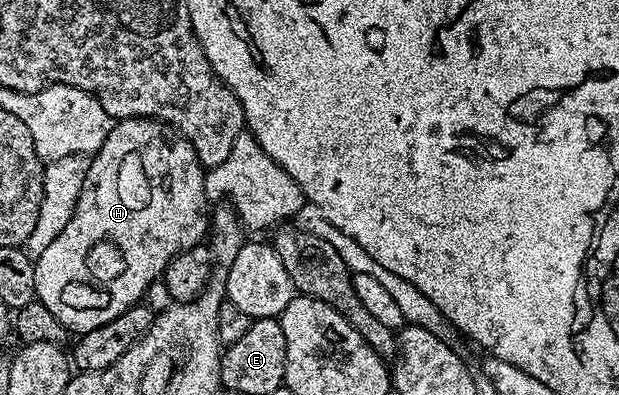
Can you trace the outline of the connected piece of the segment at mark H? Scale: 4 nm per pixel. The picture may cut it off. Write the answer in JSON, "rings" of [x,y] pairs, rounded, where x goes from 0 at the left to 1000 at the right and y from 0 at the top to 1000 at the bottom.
{"rings":[[[244,296],[195,301],[183,309],[179,337],[171,347],[171,357],[165,357],[160,382],[147,395],[145,405],[139,453],[132,466],[131,494],[126,499],[124,524],[120,529],[118,547],[113,549],[111,567],[57,658],[58,757],[68,772],[74,772],[74,782],[81,782],[81,792],[87,792],[87,803],[94,803],[97,820],[116,843],[158,833],[158,823],[171,823],[171,813],[184,813],[184,803],[191,803],[191,792],[221,775],[231,759],[226,754],[239,737],[239,716],[249,714],[250,706],[254,714],[263,699],[273,661],[291,635],[325,623],[339,585],[339,506],[330,476],[333,425],[326,420],[323,403],[317,395],[309,357],[299,352],[271,314]]]}

